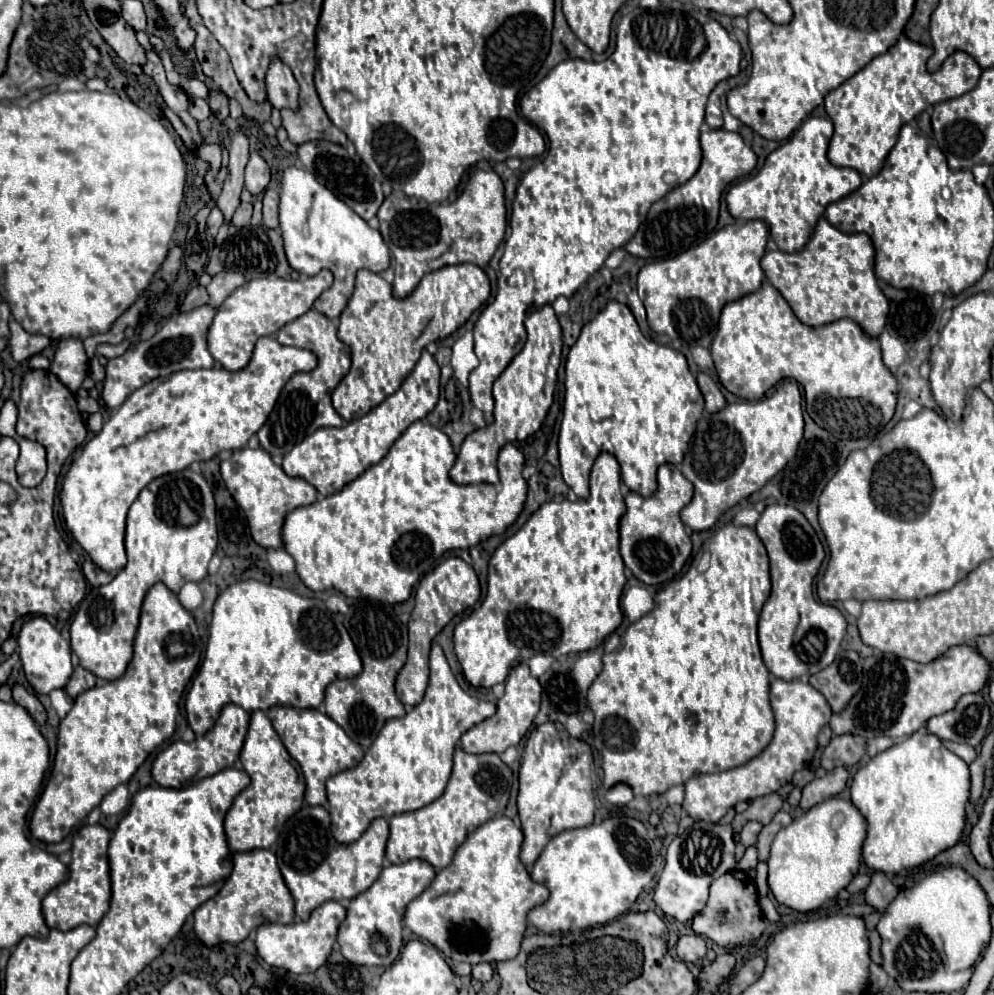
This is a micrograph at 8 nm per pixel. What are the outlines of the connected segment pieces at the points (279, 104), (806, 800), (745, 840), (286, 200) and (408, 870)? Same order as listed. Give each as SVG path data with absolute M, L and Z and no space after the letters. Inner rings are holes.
M279 60L271 62L271 68L267 72L267 96L273 108L283 110L297 110L299 106L299 84L285 64L279 64Z
M835 768L831 772L827 772L823 778L815 778L813 782L809 782L803 788L803 798L801 798L801 808L809 810L811 806L833 798L837 794L843 792L843 788L847 786L849 780L849 772L847 768Z
M747 822L745 828L741 830L741 844L745 844L745 846L755 846L761 828L763 828L763 826L761 826L759 822Z
M295 166L285 170L279 222L283 230L285 254L294 270L308 276L314 276L322 269L328 269L333 274L333 286L315 300L315 310L331 320L339 318L345 310L355 290L355 276L361 268L369 268L371 272L379 274L391 266L391 254L379 230L371 228L361 216L357 216L357 212L341 202L331 190L321 186L307 170Z
M409 860L403 864L391 864L381 870L377 882L363 894L351 900L347 908L347 918L339 926L337 942L341 946L341 954L351 964L361 966L383 966L389 968L401 954L403 948L403 912L427 884L435 878L435 868L425 860Z

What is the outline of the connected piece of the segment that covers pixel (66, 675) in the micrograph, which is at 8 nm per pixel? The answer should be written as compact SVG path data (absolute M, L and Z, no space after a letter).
M43 616L31 618L29 622L23 624L23 628L19 630L17 644L19 644L19 656L21 656L21 664L23 664L25 676L27 676L29 684L33 686L33 690L37 694L49 694L51 690L67 686L67 682L69 682L71 674L73 674L71 646L59 634L59 630L53 628Z

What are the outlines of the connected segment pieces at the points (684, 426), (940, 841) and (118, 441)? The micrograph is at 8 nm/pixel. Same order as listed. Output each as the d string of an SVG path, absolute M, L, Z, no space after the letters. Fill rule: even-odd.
M609 302L605 306L605 310L601 310L597 314L595 320L587 322L581 330L581 336L579 340L573 344L569 356L567 356L567 362L565 362L565 402L563 402L563 422L561 422L561 434L559 434L559 460L561 460L561 468L563 468L563 480L565 484L579 496L579 498L587 498L589 496L589 472L591 472L591 466L595 462L595 458L601 454L601 452L611 452L619 466L621 466L621 476L623 476L623 482L627 484L629 490L641 494L641 496L651 496L655 490L657 490L657 468L661 464L681 464L683 462L683 456L689 448L689 440L697 428L697 422L701 420L703 416L703 408L705 408L705 400L703 400L703 394L697 386L697 380L695 376L689 372L689 366L687 366L687 360L681 352L673 350L673 348L667 348L667 346L661 346L653 340L647 340L639 326L637 326L637 320L635 316L631 314L629 306L627 304L619 304L619 302Z
M917 730L873 756L851 782L851 802L867 820L863 862L871 870L897 874L921 866L961 842L969 788L969 766L925 730Z
M259 338L247 368L229 372L225 368L209 370L181 370L167 380L151 380L135 390L123 406L103 424L103 430L93 436L71 462L61 488L61 504L67 528L83 546L91 560L105 572L121 570L127 564L125 556L125 516L139 492L155 478L171 472L181 472L195 460L211 460L221 450L239 450L257 434L271 414L279 392L287 380L297 372L311 372L317 366L317 356L295 346L281 346L275 338Z

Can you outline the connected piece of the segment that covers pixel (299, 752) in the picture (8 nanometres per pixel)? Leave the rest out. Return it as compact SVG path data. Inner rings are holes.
M275 706L267 712L267 716L273 728L279 732L291 758L297 760L303 770L303 776L307 782L305 800L311 806L327 806L327 794L325 794L327 778L335 776L335 772L353 768L357 760L363 760L361 746L353 742L339 724L335 724L327 714L319 710L297 710L291 706Z

